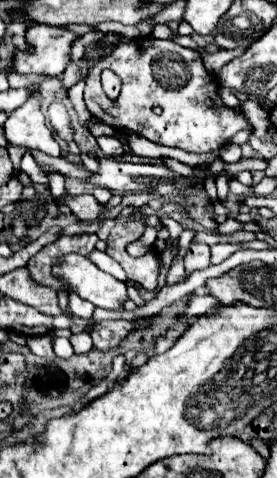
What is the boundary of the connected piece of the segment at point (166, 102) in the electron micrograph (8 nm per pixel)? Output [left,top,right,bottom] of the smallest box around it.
[84,36,254,152]

